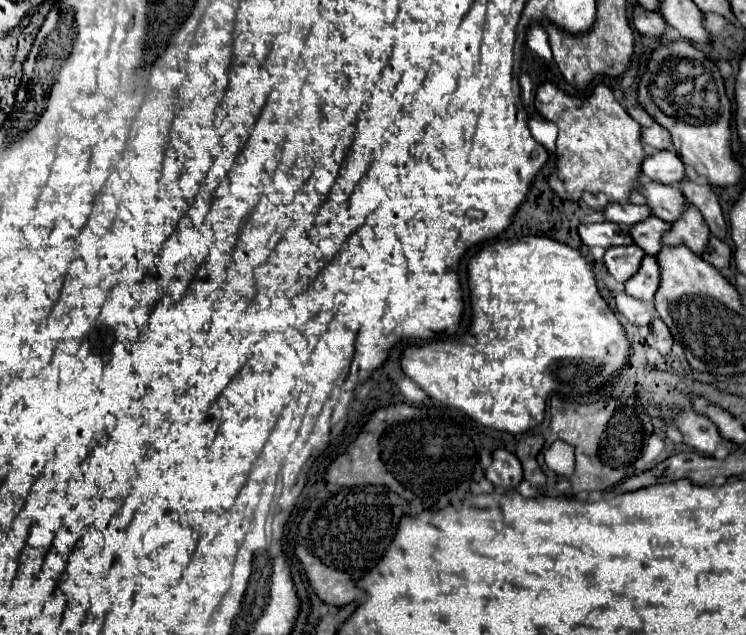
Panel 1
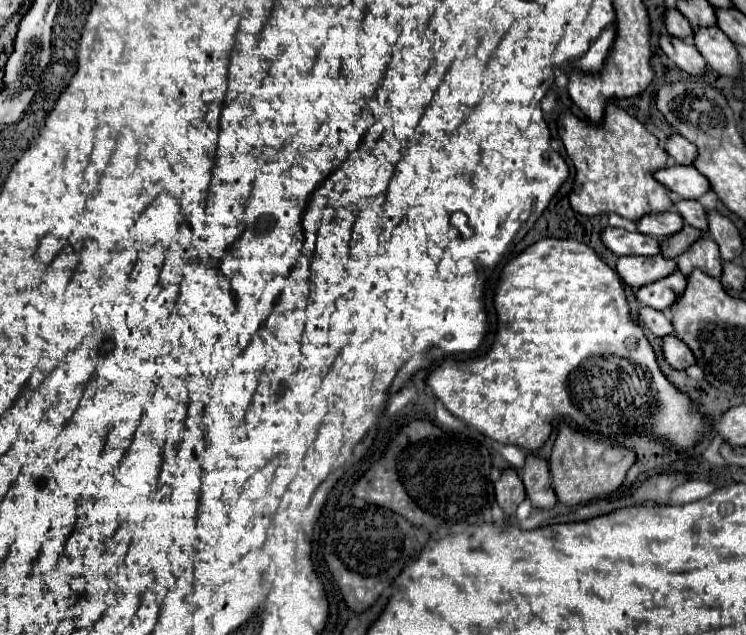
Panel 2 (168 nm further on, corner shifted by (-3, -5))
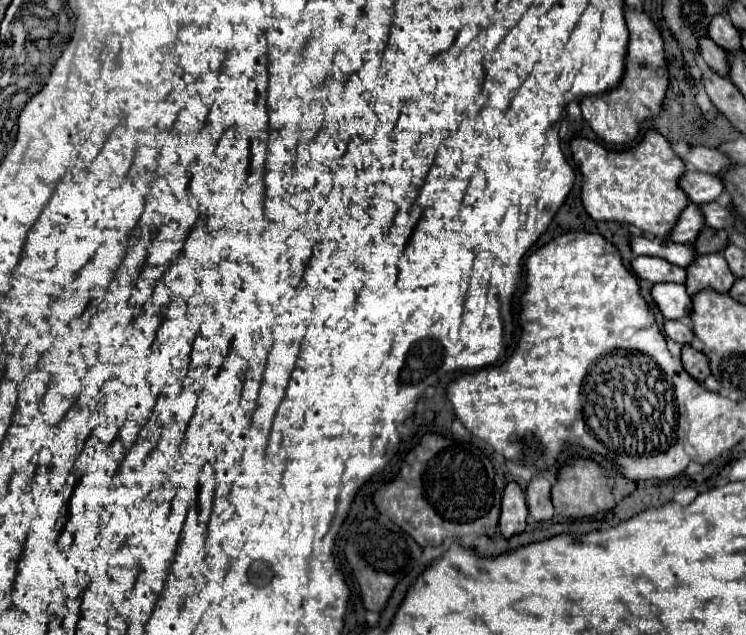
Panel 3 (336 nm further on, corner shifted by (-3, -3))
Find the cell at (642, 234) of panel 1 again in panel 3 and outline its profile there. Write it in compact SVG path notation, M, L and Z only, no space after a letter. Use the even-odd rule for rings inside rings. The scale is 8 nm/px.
M703 227L693 243L693 249L697 253L713 253L713 251L721 251L727 245L727 233L725 231L717 231L711 227Z

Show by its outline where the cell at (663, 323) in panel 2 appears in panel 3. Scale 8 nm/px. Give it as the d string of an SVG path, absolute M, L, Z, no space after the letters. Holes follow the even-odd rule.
M665 321L663 331L669 339L685 345L685 343L693 343L693 331L683 323L683 321Z

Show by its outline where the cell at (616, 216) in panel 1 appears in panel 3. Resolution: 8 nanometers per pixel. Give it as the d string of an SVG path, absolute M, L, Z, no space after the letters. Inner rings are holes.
M689 203L689 207L685 207L685 211L679 215L673 231L669 231L667 239L671 239L673 243L693 243L701 227L703 227L703 215L699 211L699 205Z

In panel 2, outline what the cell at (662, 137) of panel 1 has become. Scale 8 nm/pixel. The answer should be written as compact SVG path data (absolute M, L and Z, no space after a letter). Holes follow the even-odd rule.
M673 135L665 143L665 151L677 161L677 165L693 165L693 161L697 159L697 147L683 135Z

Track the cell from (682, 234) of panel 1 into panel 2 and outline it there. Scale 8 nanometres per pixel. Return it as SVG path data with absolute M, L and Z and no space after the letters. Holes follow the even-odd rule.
M701 237L697 243L693 243L689 251L677 257L677 265L685 277L689 277L693 269L701 269L707 275L721 279L723 261L719 257L719 247L711 237Z

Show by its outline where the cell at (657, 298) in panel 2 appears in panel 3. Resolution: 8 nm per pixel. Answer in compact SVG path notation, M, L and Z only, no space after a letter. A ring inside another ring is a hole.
M657 283L651 289L651 297L665 319L681 319L691 313L691 297L687 295L685 285Z

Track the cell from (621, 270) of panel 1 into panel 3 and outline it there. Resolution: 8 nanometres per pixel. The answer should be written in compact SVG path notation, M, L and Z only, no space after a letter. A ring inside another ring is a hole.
M635 257L631 261L631 267L639 279L651 283L661 283L661 281L685 283L685 269L659 257Z

